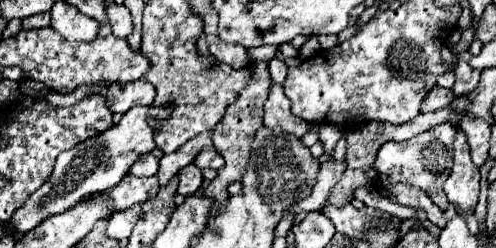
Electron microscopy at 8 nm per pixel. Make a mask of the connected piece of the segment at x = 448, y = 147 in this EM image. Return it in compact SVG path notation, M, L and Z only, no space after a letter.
M442 123L438 127L432 127L408 141L388 141L384 143L374 159L374 171L378 173L378 187L386 185L396 185L396 183L406 183L412 187L418 187L428 193L428 197L442 209L446 211L448 199L444 197L442 185L448 179L448 173L452 169L452 141L456 139L456 127L450 123Z

